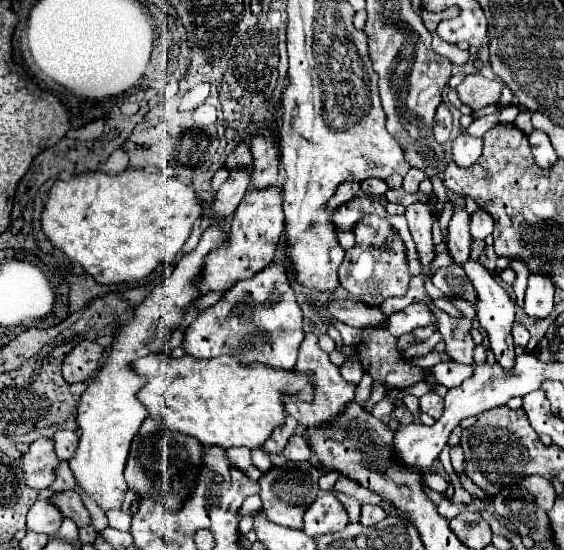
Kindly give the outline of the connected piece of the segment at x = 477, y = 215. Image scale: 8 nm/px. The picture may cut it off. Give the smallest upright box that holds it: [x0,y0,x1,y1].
[471,208,493,240]

